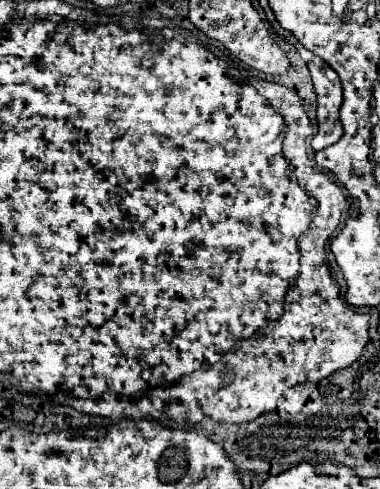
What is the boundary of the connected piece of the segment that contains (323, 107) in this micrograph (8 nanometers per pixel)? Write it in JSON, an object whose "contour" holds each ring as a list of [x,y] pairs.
{"contour":[[[300,43],[296,45],[296,49],[312,73],[314,91],[318,97],[318,133],[312,139],[312,147],[318,151],[342,137],[342,125],[338,119],[338,111],[342,105],[342,83],[336,71],[320,57],[304,49]]]}

